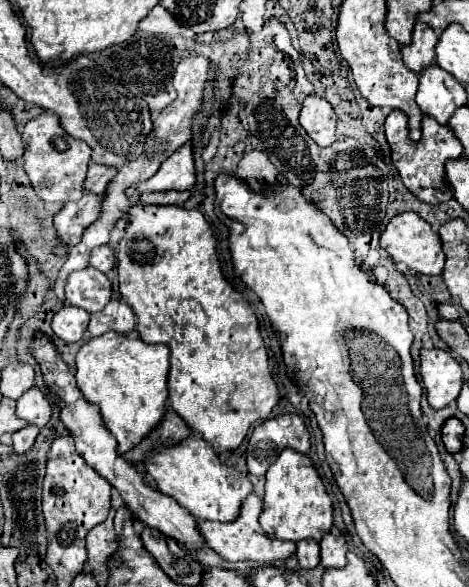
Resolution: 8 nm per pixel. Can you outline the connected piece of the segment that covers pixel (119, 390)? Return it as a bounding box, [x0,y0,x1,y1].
[77,334,169,456]

